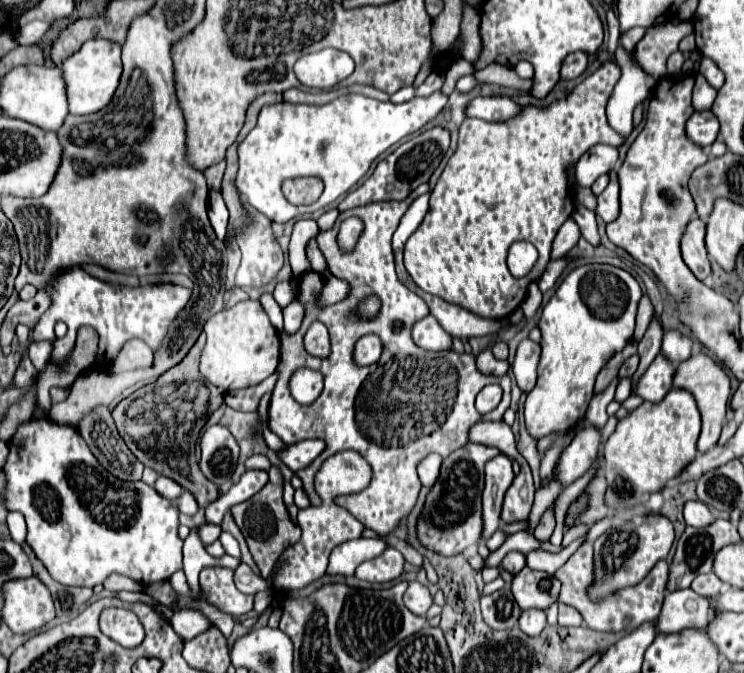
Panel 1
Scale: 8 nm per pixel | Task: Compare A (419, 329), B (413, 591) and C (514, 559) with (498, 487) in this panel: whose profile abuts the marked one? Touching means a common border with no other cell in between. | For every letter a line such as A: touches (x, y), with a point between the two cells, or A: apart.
A: apart
B: apart
C: apart

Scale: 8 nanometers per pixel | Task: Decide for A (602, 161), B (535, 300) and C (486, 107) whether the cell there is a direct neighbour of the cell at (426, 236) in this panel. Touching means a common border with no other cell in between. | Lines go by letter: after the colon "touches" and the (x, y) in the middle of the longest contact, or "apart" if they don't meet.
A: touches (595, 145)
B: touches (526, 292)
C: touches (496, 121)

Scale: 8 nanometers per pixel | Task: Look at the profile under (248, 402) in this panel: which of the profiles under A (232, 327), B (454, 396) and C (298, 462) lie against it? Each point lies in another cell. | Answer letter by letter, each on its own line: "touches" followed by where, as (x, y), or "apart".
A: touches (252, 386)
B: touches (276, 381)
C: apart

